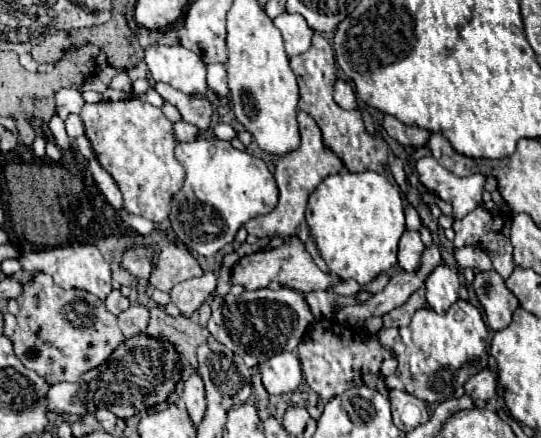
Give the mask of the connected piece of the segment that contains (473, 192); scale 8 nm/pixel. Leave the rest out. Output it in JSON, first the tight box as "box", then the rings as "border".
{"box":[417,157,485,219],"border":[[[423,157],[417,161],[419,181],[439,199],[453,207],[453,219],[463,219],[477,205],[481,205],[481,193],[485,185],[485,175],[475,173],[471,177],[455,177],[451,171],[441,167],[433,157]]]}

